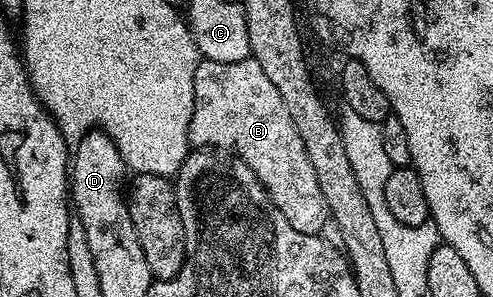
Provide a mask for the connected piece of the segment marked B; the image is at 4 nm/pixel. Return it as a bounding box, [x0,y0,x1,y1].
[190,57,330,235]

